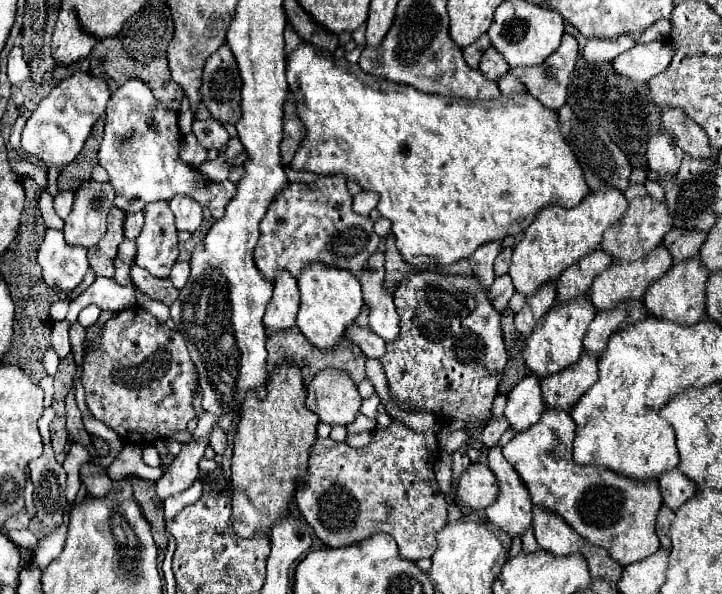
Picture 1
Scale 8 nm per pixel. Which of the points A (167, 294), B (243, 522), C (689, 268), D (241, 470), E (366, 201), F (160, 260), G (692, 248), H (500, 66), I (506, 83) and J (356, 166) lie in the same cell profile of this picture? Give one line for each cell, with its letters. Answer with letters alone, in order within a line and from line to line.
A
B D
C
E
F
G
H
I
J

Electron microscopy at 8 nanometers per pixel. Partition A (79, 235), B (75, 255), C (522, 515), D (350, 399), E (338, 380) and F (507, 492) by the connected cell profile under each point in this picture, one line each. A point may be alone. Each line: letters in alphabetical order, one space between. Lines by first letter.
A
B
C F
D E

